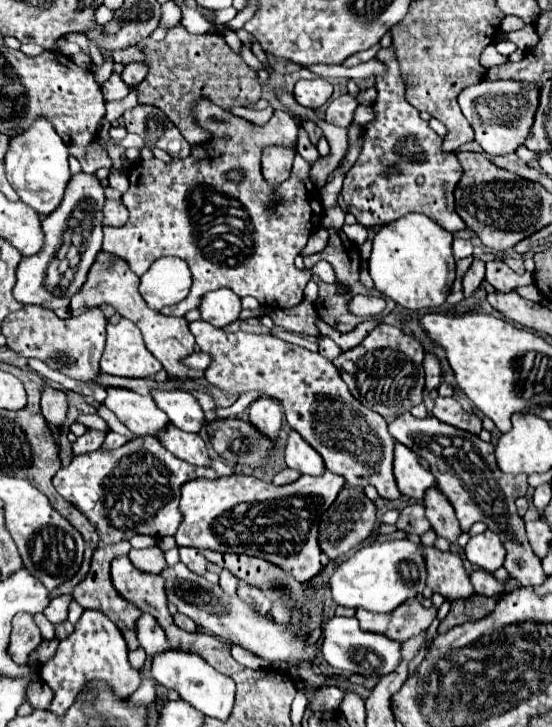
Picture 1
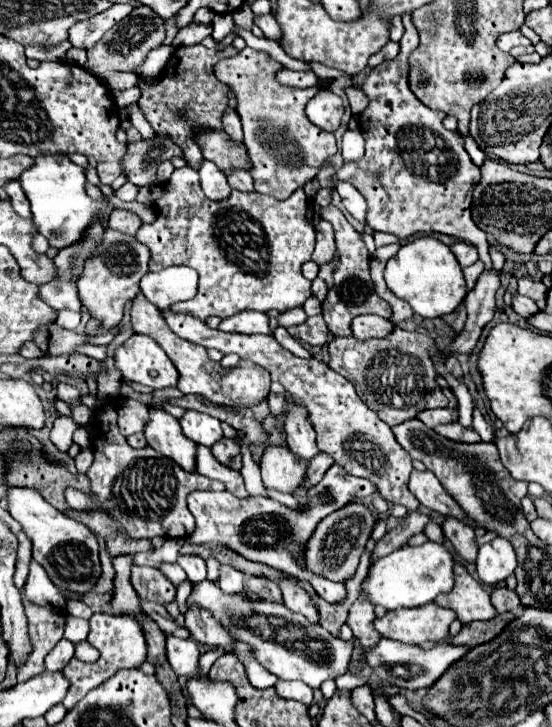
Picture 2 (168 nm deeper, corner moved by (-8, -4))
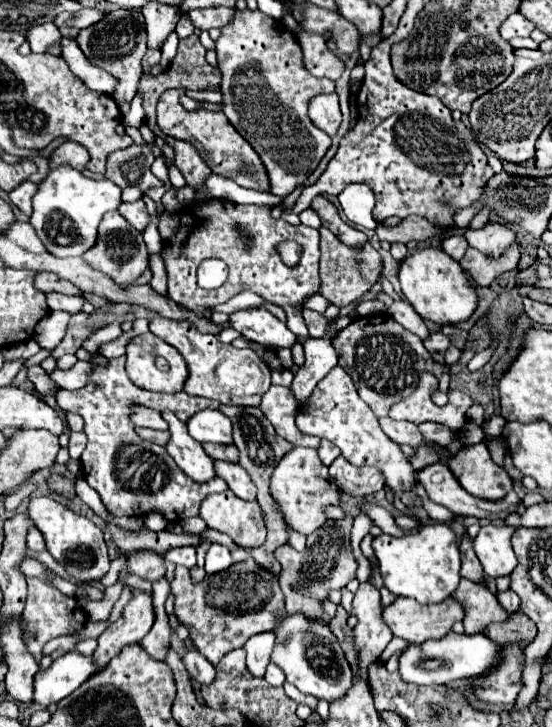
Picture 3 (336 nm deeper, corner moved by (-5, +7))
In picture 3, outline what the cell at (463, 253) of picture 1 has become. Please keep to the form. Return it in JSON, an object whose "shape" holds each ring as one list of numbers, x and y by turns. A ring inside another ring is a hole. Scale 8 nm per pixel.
{"shape":[[450,235,450,237,446,237,444,241,442,241,442,249,452,257,452,259,456,259,456,261,460,261,462,257,464,257,464,253,466,253,466,249,468,249,468,241,466,241,466,237,464,235]]}

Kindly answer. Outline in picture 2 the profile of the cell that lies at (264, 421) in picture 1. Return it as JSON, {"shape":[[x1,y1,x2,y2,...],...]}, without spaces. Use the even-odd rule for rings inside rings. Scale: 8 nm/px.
{"shape":[[267,446,259,466,265,488,295,494,297,488,305,486,305,472,307,472,307,460,299,460,299,456,291,454,289,448,283,446]]}

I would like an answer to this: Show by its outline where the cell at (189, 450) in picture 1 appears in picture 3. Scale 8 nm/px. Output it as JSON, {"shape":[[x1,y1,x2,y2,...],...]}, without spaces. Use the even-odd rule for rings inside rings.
{"shape":[[214,461,214,471,218,477,222,477,228,483,232,493,236,493,240,499,246,499,246,501,256,499,256,487,252,487,248,473,238,463]]}

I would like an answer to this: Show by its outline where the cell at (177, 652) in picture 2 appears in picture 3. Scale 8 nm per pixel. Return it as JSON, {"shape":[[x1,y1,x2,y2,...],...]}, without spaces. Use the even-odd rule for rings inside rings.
{"shape":[[186,649,182,653,182,663,186,667,186,671,192,675,192,679,196,679,198,683,210,683,214,681,214,665,208,663,208,659,196,651,196,649]]}

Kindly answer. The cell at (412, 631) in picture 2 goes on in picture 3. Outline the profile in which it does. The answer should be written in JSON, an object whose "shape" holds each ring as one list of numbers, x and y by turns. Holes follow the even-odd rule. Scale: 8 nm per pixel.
{"shape":[[396,597,394,603,390,603,388,607,382,609,382,619,390,627,390,631,396,637,406,639,408,643,422,643,426,639,440,639,452,629,454,621,460,621,462,617,464,617,464,609,452,597,448,597,446,601,440,601,440,603,434,603,434,605,420,605,416,599]]}

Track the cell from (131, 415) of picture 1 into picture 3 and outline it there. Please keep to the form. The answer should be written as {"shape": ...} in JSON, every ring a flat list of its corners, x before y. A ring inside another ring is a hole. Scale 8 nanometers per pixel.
{"shape":[[162,411,162,419,168,423,170,441,166,443,166,451,172,455,176,465,194,481,208,481,214,475,212,459,202,449,202,443,192,439,186,431,186,425,172,413]]}

